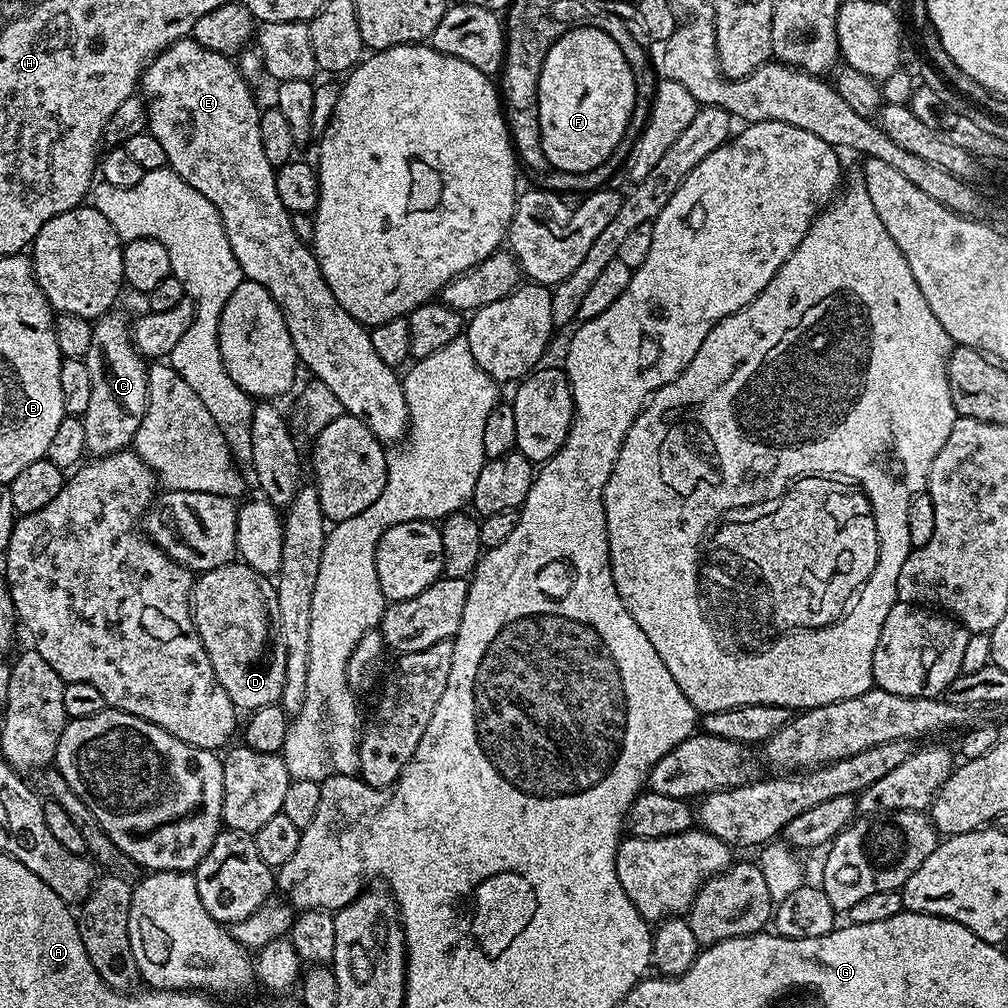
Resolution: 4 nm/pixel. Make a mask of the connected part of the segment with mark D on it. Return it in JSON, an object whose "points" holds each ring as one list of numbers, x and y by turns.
{"points":[[243,562,223,564,209,572,199,573,192,585,192,621,202,646,214,666,214,674,237,709,255,710,262,706,280,704,286,679,286,646,277,627,278,598,276,585,265,573]]}

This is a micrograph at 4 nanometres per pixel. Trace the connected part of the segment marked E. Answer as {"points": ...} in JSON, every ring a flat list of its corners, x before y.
{"points":[[185,38,174,42,165,52,160,53,156,59,150,61,148,67,144,69,144,75,140,77,138,88,142,93,142,99,148,110,147,131,151,132,154,138,158,138,158,143,162,145,162,150,166,150,167,167,171,168,173,172,177,172,186,182,190,182,190,186,194,186,194,190,198,190,198,194,202,194,202,198,206,198,216,207,218,214,222,218,222,226,226,230,226,238,230,238,230,250,234,250,234,258,238,258,238,266,242,270,244,279,258,282,258,286,262,286,268,291,270,298,274,298,274,302,282,310,282,318,286,322,286,330,290,330,290,338,294,342,297,361,303,367,305,364,312,371,311,375,319,380,321,384,330,386,331,392,334,393,334,398,338,398,338,402,342,402,345,413,358,418,358,422,362,422,362,426,366,426,366,430,370,430,370,434,374,434,388,446,403,441,408,430,409,411,406,406,404,385,401,377,398,375,397,369,386,366,386,362,382,362,382,358,378,358,378,354,374,350,371,331,365,325,357,322,349,312,342,310,338,298,334,298,334,294,318,266,315,251,307,243,300,241,297,234,294,234,290,213,282,204,281,199,278,198,278,191,275,185,276,169,272,167,272,163,268,161,265,152,262,151,262,137,260,137,258,131,261,109,259,107,256,108,256,100,252,97,251,90,248,89,251,88,249,81,245,80,244,76,241,75,237,61,231,56,223,56,214,50,206,50,206,46,198,46,198,42,194,39]]}

